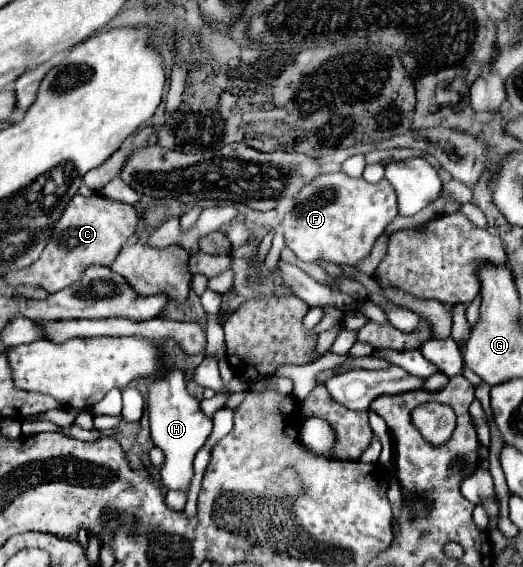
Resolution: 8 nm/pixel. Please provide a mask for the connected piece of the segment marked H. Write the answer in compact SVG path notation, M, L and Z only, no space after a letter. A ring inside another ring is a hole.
M175 369L167 377L149 385L149 421L151 421L151 439L157 449L163 451L165 459L161 465L161 485L167 491L183 491L187 493L193 481L193 459L197 451L205 445L211 435L213 421L207 417L199 401L191 397L185 389L185 375Z

